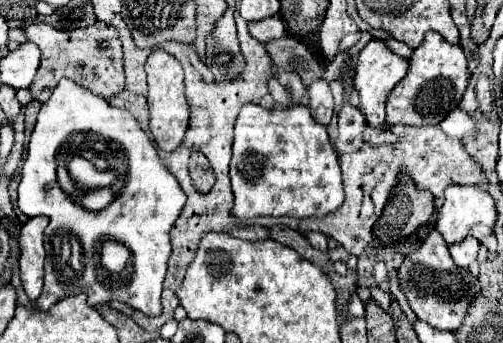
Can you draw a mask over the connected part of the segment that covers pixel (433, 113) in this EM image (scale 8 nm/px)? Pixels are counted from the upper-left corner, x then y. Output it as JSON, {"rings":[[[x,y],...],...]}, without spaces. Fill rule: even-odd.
{"rings":[[[427,32],[425,40],[419,48],[413,50],[413,56],[409,58],[409,72],[405,78],[393,88],[389,94],[389,102],[385,102],[385,124],[387,128],[401,124],[401,126],[427,126],[427,124],[439,124],[453,108],[457,108],[465,88],[469,82],[467,74],[467,60],[463,50],[457,44],[449,44],[439,32]]]}

